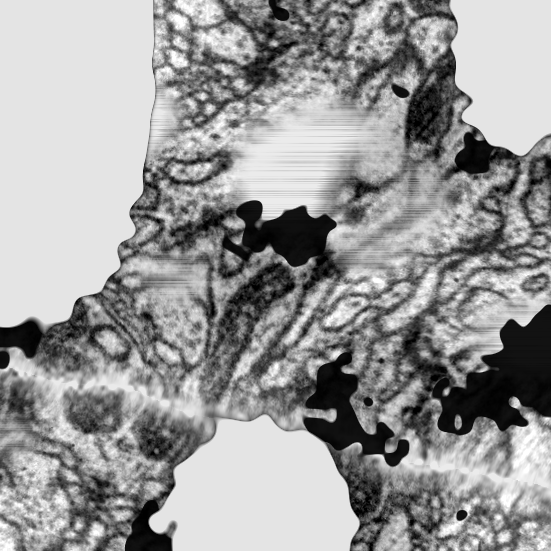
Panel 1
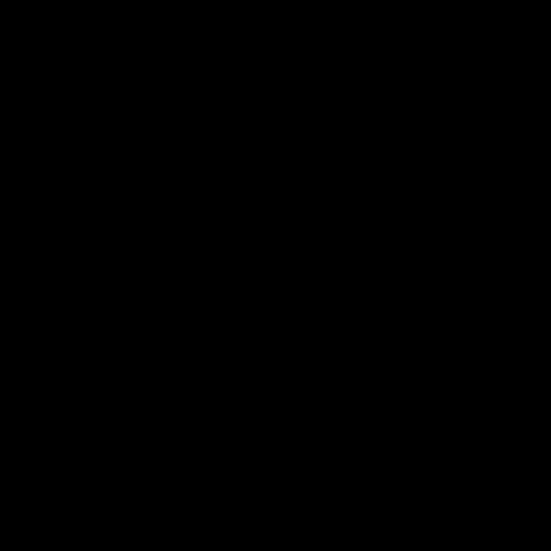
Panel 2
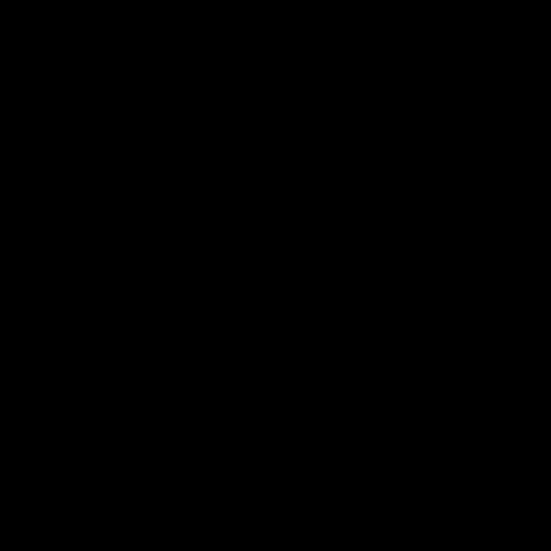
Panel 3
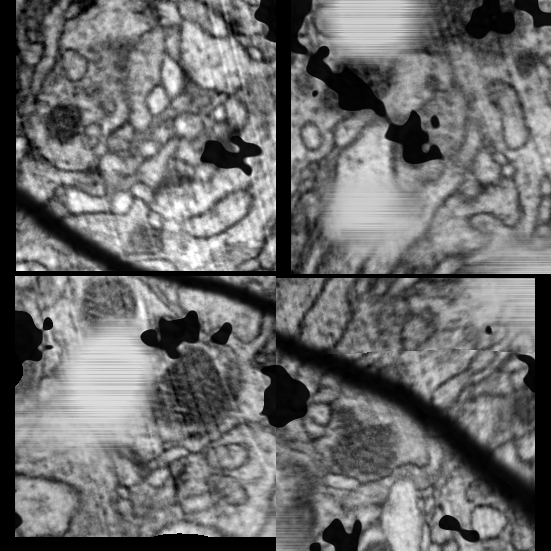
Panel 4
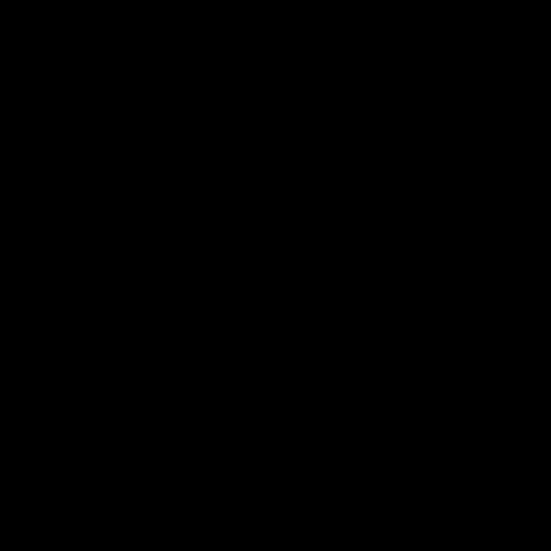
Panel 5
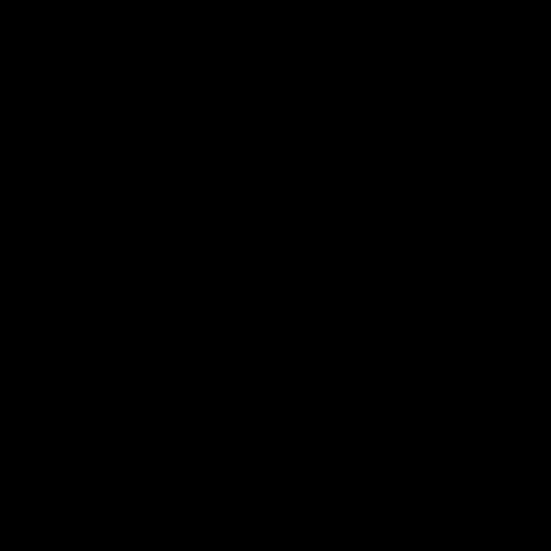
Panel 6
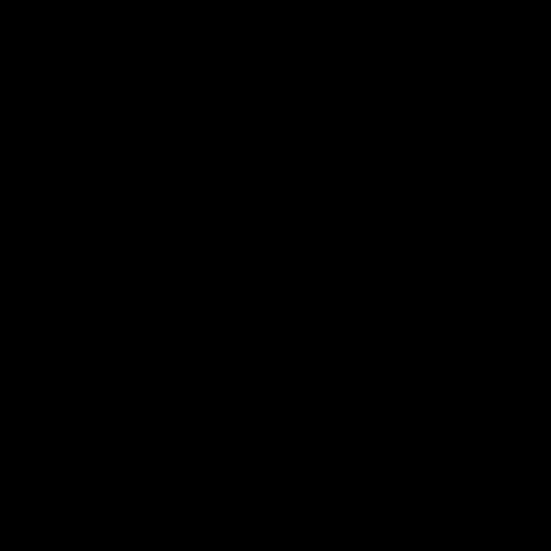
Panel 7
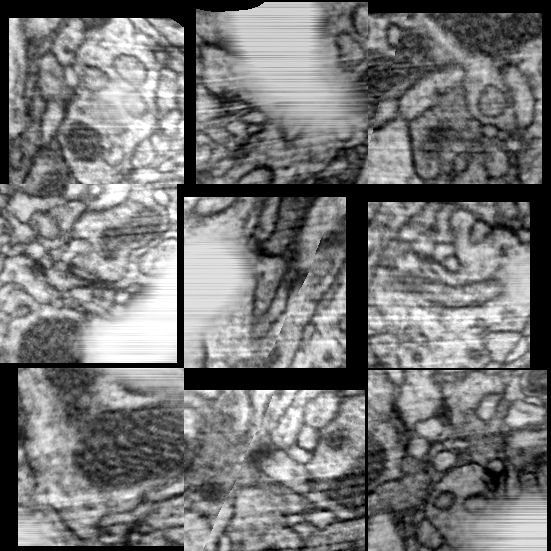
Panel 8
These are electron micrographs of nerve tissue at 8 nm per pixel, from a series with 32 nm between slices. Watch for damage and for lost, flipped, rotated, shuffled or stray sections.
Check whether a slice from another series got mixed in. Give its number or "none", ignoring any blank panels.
none

